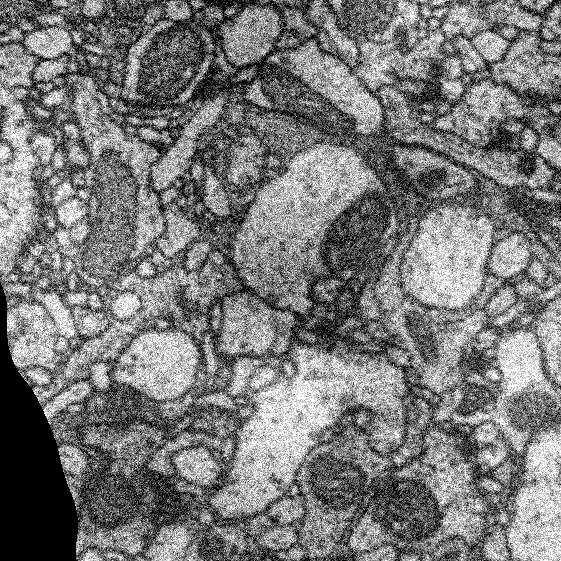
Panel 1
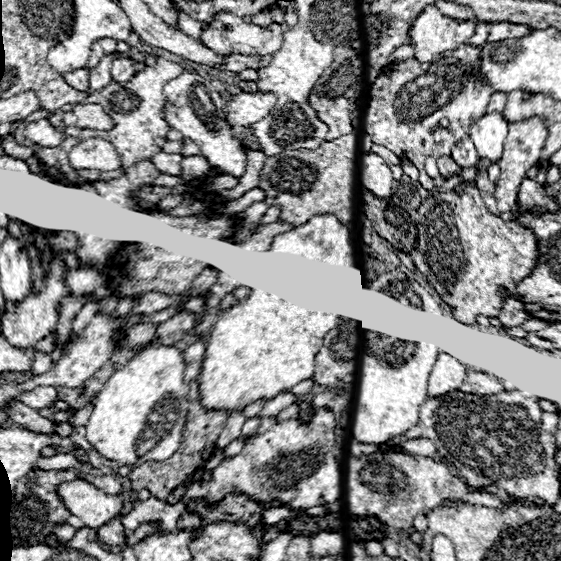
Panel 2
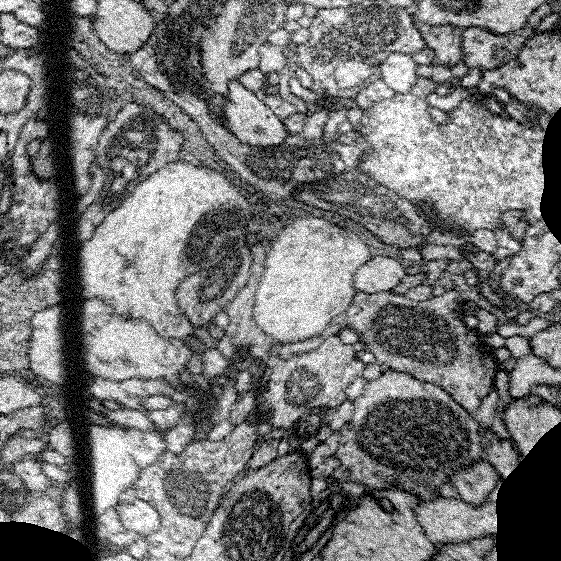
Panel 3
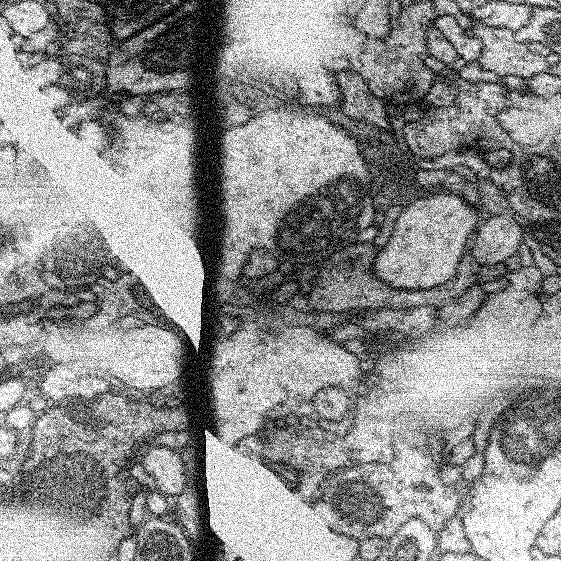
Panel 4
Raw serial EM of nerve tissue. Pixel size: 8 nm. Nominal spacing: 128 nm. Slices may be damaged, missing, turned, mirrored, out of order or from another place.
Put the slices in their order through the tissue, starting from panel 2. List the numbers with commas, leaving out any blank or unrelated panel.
2, 3, 1, 4

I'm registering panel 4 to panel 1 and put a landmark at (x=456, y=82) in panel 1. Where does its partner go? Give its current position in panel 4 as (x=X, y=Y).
(x=432, y=79)

